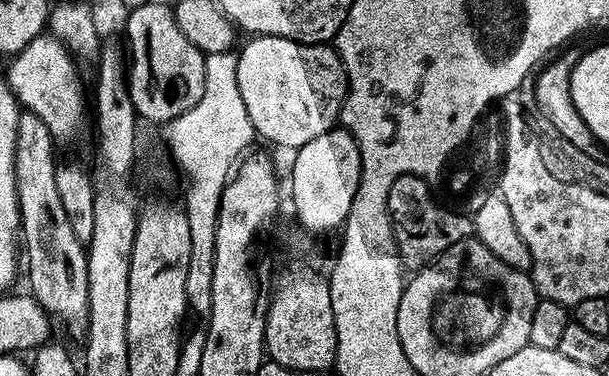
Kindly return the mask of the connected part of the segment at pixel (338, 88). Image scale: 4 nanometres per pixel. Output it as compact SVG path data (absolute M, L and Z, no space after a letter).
M252 36L244 47L239 47L238 92L242 92L242 104L250 116L250 127L257 130L268 142L276 146L285 146L289 152L310 144L314 136L322 136L337 125L340 109L344 106L344 96L348 92L348 80L340 56L331 45L307 46L294 40L278 36Z

